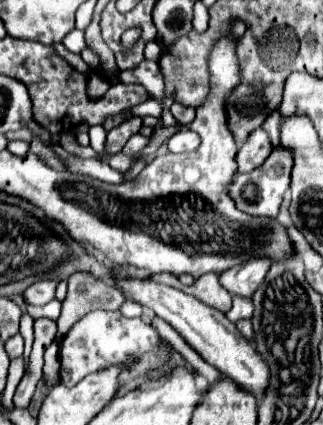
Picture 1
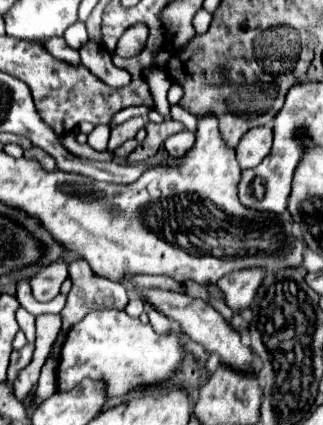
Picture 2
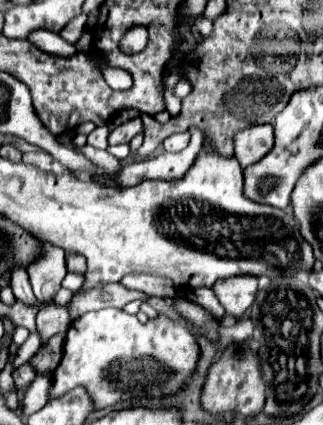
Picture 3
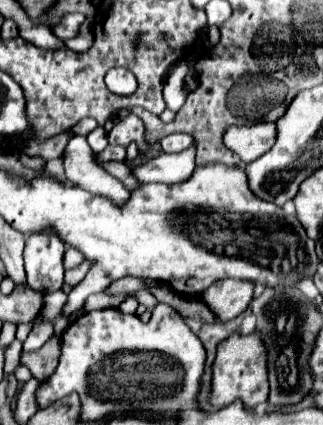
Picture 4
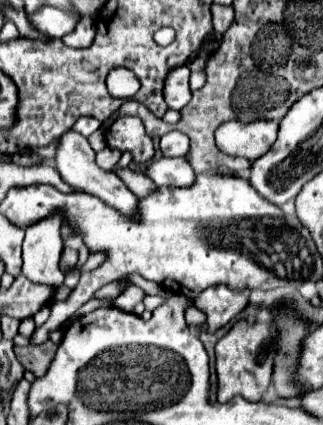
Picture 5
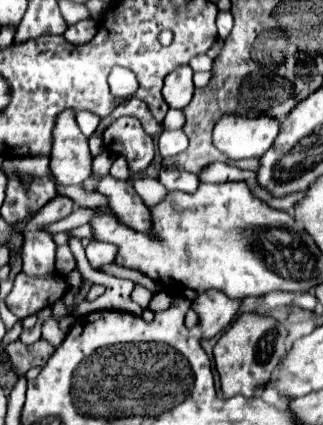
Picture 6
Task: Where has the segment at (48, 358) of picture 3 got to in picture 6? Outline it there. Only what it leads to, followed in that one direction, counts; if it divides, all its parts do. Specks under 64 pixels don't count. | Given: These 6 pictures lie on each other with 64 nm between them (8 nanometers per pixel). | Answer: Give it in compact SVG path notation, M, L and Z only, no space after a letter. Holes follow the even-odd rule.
M40 338L32 346L22 344L20 340L4 346L4 354L8 356L16 376L24 376L32 366L44 366L52 356L52 352L54 352L54 346L44 338Z

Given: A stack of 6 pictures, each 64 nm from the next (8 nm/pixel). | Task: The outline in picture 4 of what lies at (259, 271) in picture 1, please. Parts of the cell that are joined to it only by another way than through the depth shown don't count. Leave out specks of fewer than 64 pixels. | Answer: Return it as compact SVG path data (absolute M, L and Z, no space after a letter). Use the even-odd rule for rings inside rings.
M220 280L202 294L202 302L220 322L228 322L248 308L252 290L254 284L244 284L240 280Z

